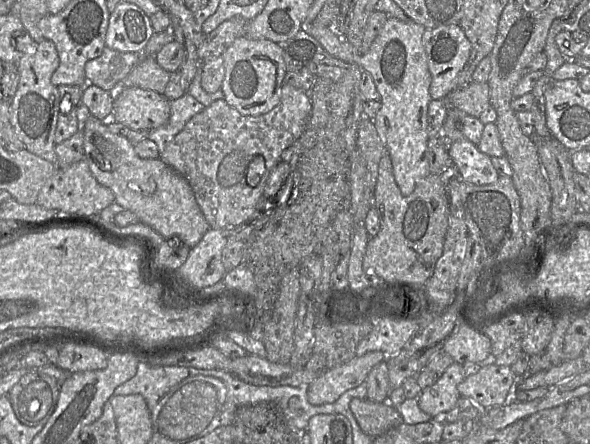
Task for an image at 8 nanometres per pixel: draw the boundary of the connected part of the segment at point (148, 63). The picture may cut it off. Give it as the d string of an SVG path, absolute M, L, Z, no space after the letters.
M141 56L120 86L139 87L163 94L172 74L156 62L155 56Z

